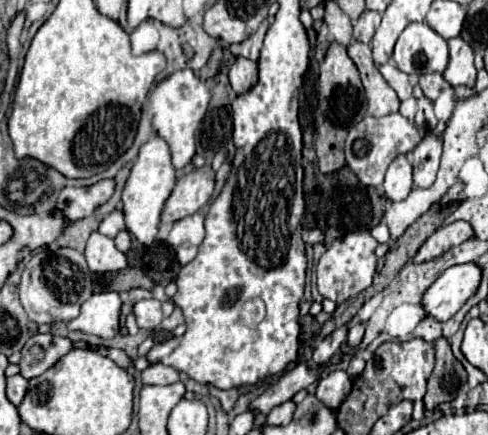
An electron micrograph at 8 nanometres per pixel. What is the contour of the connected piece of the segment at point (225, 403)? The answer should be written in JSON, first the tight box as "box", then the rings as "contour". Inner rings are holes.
{"box":[207,385,239,413],"contour":[[[207,385],[207,389],[209,389],[209,395],[211,395],[211,397],[217,397],[217,399],[219,399],[220,405],[225,413],[229,413],[232,409],[235,402],[232,400],[233,397],[235,397],[235,395],[237,395],[237,398],[239,397],[237,389],[232,389],[231,393],[229,393],[229,391],[223,391],[223,389],[217,389],[217,387],[213,387],[213,385]]]}

